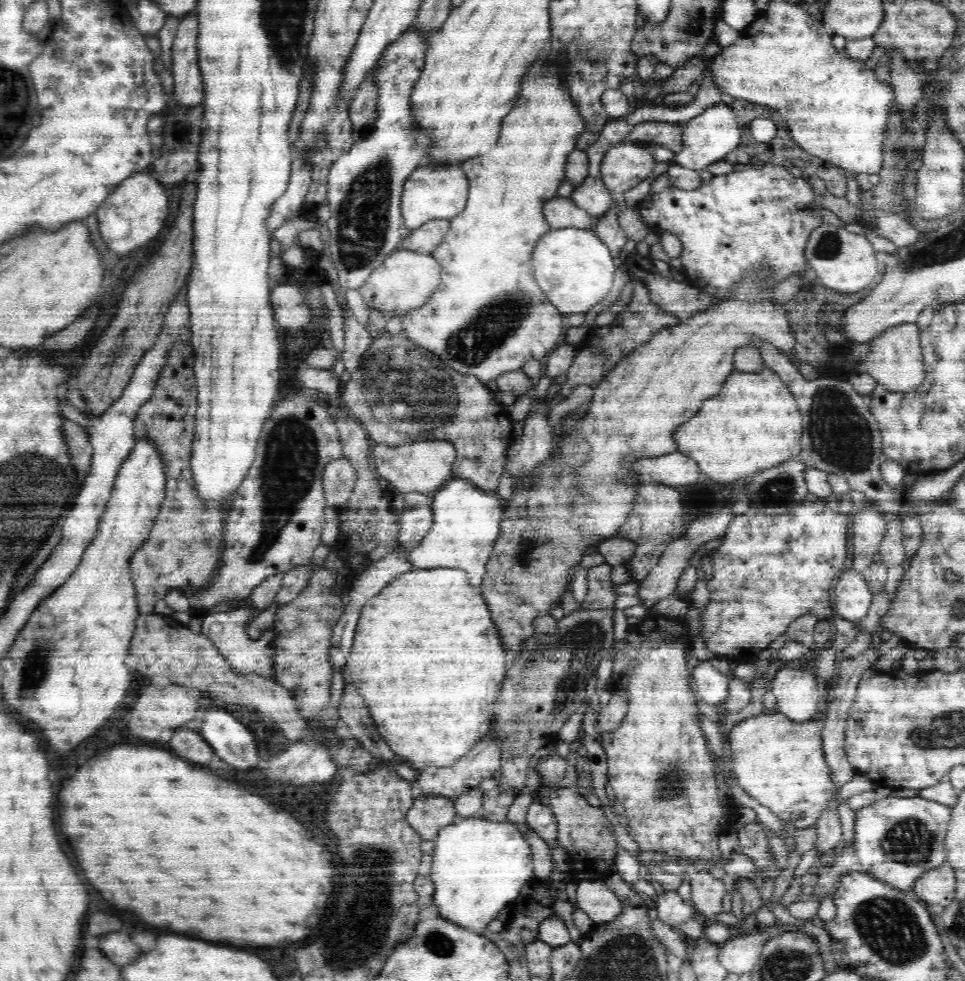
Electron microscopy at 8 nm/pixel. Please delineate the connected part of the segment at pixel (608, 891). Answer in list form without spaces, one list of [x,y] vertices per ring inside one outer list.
[[[604,880],[577,881],[576,904],[594,923],[612,922],[622,913],[622,899]]]

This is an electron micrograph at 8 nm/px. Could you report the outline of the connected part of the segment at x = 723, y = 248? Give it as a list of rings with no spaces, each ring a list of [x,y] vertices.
[[[766,164],[763,168],[714,176],[710,184],[702,183],[694,190],[681,189],[671,184],[662,192],[649,192],[638,201],[635,208],[654,234],[665,230],[682,241],[680,269],[687,282],[720,299],[730,296],[730,288],[740,280],[758,280],[758,268],[762,266],[771,268],[769,284],[778,284],[796,274],[801,276],[803,286],[817,281],[817,274],[805,257],[805,246],[811,232],[822,224],[822,206],[816,205],[814,200],[816,193],[812,185],[801,175],[792,172],[791,168]]]

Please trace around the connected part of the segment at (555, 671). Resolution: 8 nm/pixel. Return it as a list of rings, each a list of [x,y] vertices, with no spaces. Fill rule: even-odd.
[[[580,609],[564,615],[556,622],[556,632],[530,636],[520,653],[508,662],[507,672],[502,680],[502,692],[492,708],[492,726],[488,726],[490,737],[498,740],[500,745],[500,768],[494,772],[492,778],[498,780],[498,788],[503,792],[515,792],[520,795],[526,786],[526,774],[530,770],[530,758],[539,748],[532,748],[532,740],[546,742],[546,734],[558,732],[560,727],[582,705],[586,696],[586,684],[596,674],[598,664],[606,658],[614,641],[614,611],[612,609],[586,610]]]

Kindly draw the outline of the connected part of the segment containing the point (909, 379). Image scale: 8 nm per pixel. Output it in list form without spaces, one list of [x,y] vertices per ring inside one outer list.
[[[915,322],[899,324],[882,331],[873,338],[870,350],[862,362],[862,370],[872,375],[885,391],[904,393],[920,386],[926,374],[919,332]]]

